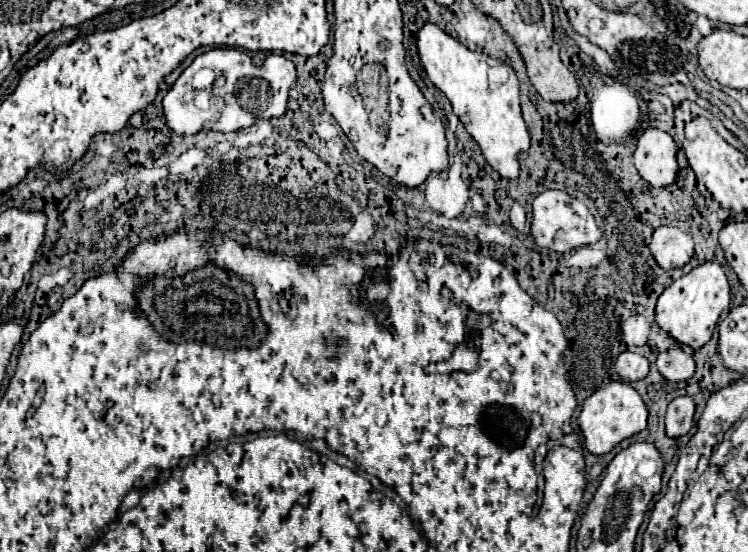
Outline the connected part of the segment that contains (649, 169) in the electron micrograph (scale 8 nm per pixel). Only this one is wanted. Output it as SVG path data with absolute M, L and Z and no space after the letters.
M647 128L635 148L635 168L651 186L669 186L677 176L677 146L673 138L657 128Z

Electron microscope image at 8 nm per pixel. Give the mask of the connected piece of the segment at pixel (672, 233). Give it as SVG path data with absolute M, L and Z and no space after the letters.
M661 226L653 232L649 250L661 268L681 268L693 256L693 238L675 226Z

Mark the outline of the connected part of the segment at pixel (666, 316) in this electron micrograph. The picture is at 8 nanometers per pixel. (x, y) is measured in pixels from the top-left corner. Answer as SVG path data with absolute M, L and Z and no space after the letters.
M705 262L693 268L689 274L675 280L657 300L657 314L655 322L663 332L673 336L677 342L691 346L693 350L703 348L709 340L713 330L717 328L717 320L723 310L731 304L731 288L725 276L725 270L719 262Z

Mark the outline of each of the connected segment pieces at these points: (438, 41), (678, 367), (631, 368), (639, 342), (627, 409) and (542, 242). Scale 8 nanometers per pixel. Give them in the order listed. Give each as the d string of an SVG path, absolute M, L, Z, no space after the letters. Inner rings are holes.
M425 24L419 30L417 48L429 80L449 98L453 112L465 130L475 138L491 168L497 170L501 178L517 178L519 154L529 150L529 130L521 116L515 70L497 58L465 48L435 24ZM499 68L505 68L505 72ZM491 70L495 72L493 76Z
M681 348L665 350L657 356L657 368L669 382L681 382L689 380L695 374L695 362L693 356L683 352Z
M625 350L615 360L615 372L627 382L643 380L649 374L649 362L641 354Z
M631 316L621 324L623 332L623 342L633 348L633 346L645 346L649 338L649 322L645 316Z
M609 382L583 402L577 422L585 436L585 448L591 454L607 454L613 446L647 426L647 406L633 386L625 382Z
M545 190L533 200L533 220L531 220L531 234L541 248L555 250L559 254L571 252L581 246L589 246L599 242L601 230L595 224L593 214L589 208L579 202L575 196L569 196L567 192L561 190Z

